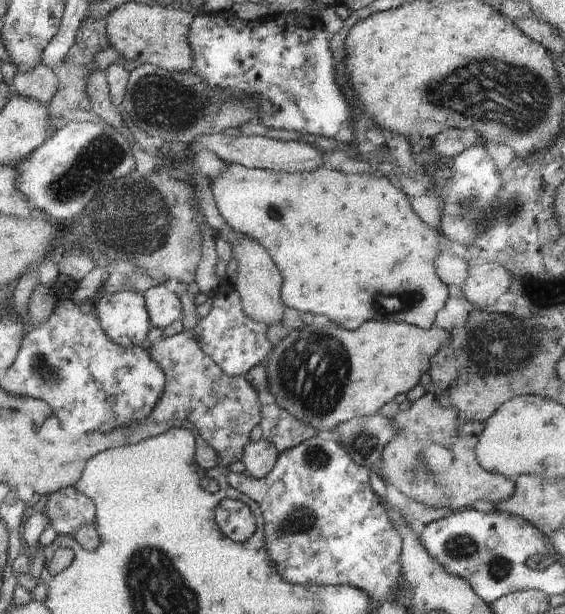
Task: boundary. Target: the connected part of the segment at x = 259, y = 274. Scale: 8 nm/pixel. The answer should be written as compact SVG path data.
M239 236L239 242L233 245L234 254L239 267L237 289L242 295L246 312L250 318L258 320L260 324L268 326L282 326L282 319L288 304L284 302L282 290L284 290L285 278L273 254L258 239L249 236Z

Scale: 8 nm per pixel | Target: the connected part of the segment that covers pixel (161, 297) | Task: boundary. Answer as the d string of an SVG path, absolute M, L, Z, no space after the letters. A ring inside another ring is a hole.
M158 284L145 293L146 302L149 306L150 316L154 327L168 329L180 317L185 317L185 307L180 296L167 285Z

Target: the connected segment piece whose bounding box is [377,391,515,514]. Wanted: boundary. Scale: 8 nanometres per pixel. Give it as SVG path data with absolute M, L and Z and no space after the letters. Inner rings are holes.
M432 391L413 403L411 408L394 418L398 436L389 442L379 456L380 467L378 473L387 485L396 486L400 492L431 506L432 508L446 508L449 514L468 509L474 502L484 501L498 504L514 494L513 480L498 473L491 473L477 461L477 444L483 432L481 422L458 422L456 411L444 408L439 396ZM432 444L439 444L450 449L454 454L453 466L446 470L446 474L434 474L426 464L426 450Z

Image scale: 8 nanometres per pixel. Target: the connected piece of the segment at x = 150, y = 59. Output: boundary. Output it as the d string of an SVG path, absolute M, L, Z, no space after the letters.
M128 2L113 10L108 16L110 40L125 60L133 60L141 65L156 65L169 70L188 73L195 66L195 54L189 36L195 14L180 8L149 6Z

